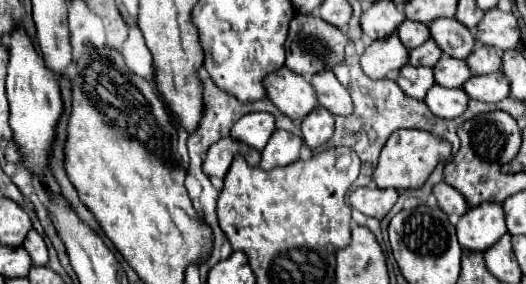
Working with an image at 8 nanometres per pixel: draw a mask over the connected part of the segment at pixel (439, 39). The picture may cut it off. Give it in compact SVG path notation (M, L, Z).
M436 19L428 23L428 29L430 29L430 37L446 55L464 59L468 57L468 53L472 53L474 37L456 19Z

